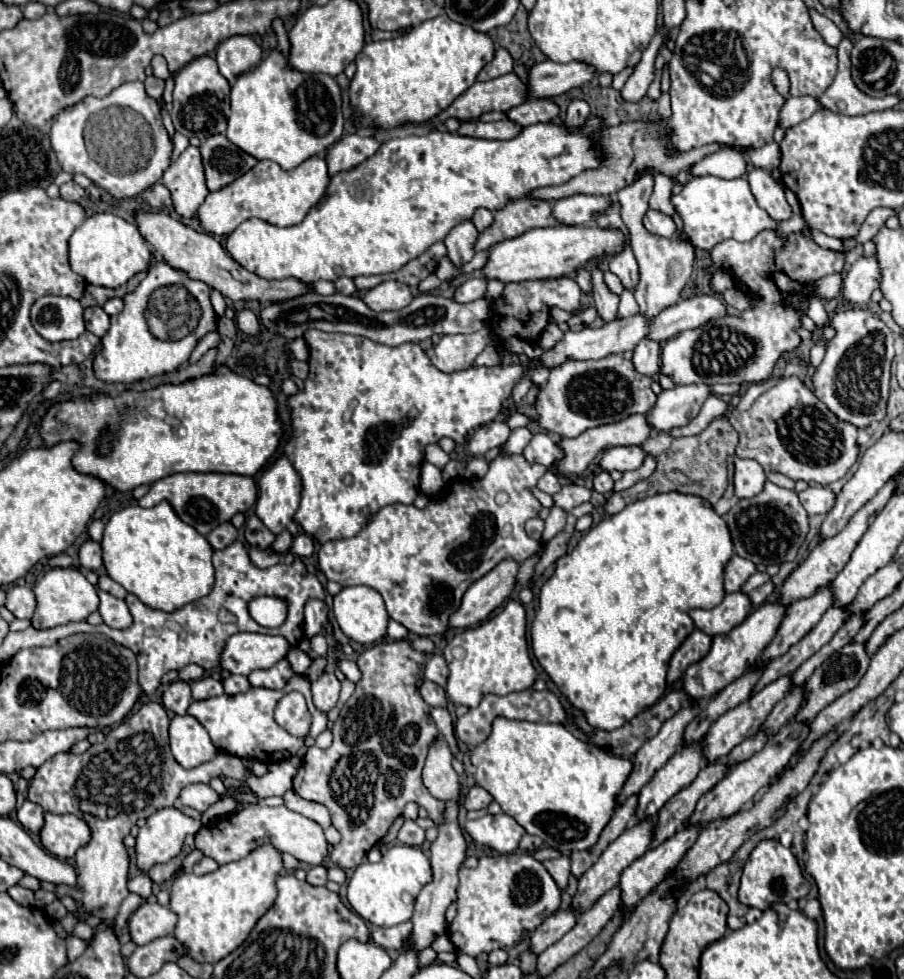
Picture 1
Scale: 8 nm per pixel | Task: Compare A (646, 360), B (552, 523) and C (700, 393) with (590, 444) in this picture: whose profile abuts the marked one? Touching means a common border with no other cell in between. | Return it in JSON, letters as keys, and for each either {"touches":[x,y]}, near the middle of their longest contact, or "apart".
{"A":"apart","B":"apart","C":{"touches":[648,423]}}

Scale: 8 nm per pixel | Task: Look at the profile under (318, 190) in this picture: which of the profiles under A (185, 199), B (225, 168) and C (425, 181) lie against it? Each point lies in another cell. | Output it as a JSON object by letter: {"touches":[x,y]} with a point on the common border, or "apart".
{"A":{"touches":[201,204]},"B":{"touches":[234,179]},"C":{"touches":[283,226]}}

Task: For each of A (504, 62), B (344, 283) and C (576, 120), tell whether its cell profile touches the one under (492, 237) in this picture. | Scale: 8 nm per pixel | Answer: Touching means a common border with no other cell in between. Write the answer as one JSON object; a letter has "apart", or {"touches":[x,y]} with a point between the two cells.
{"A":"apart","B":"apart","C":"apart"}

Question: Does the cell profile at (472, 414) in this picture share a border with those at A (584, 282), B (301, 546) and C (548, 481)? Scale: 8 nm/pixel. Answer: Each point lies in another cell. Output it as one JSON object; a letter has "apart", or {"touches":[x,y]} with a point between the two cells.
{"A":"apart","B":{"touches":[311,537]},"C":"apart"}

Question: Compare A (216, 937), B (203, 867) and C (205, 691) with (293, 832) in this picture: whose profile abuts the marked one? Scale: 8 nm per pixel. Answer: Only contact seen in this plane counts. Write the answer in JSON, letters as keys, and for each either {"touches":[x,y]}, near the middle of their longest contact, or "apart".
{"A":{"touches":[251,851]},"B":{"touches":[213,859]},"C":"apart"}

